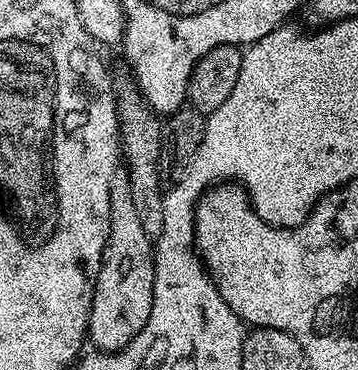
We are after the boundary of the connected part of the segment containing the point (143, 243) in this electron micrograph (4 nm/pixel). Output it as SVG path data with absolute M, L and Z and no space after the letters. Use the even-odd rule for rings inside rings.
M117 173L111 180L111 216L109 217L109 235L105 241L103 260L99 268L99 276L95 284L95 296L91 304L89 317L88 341L94 342L96 349L101 352L116 352L131 344L135 336L147 324L147 316L151 316L153 303L153 247L154 243L145 235L139 225L135 207L131 204L131 184L129 175Z

